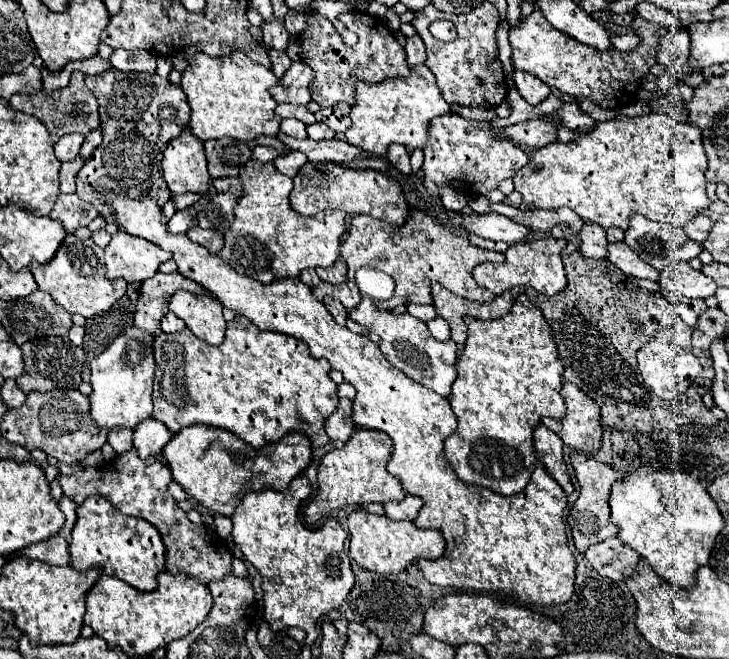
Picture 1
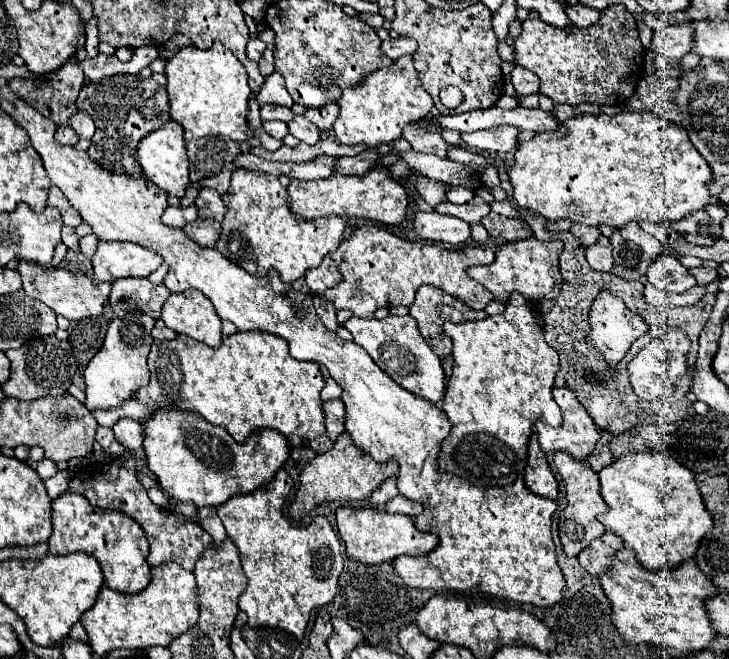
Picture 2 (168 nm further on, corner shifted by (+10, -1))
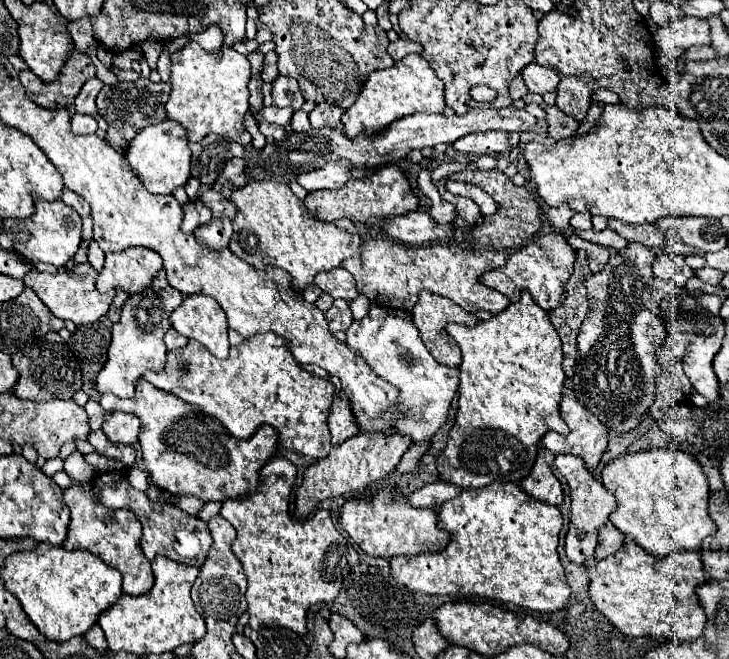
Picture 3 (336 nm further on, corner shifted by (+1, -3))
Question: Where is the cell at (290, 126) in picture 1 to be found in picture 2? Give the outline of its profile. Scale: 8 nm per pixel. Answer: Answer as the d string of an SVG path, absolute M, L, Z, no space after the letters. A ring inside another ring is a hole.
M264 122L262 126L264 126L264 130L266 130L270 136L274 136L274 138L278 138L278 140L282 140L284 136L288 136L288 126L286 126L284 122Z

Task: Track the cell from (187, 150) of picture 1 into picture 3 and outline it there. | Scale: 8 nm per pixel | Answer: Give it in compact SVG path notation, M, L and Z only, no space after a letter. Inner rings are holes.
M163 120L157 126L147 126L123 148L123 158L129 162L129 168L143 182L145 190L151 194L171 194L175 188L185 186L189 180L189 160L191 150L187 146L185 128L173 120Z

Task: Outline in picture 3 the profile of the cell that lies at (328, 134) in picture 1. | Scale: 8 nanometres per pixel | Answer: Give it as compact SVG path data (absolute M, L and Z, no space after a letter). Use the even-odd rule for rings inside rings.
M297 110L297 112L293 112L291 126L293 126L293 130L295 130L295 132L307 132L307 130L311 128L311 124L309 124L309 118L307 118L307 114L305 114L303 110Z

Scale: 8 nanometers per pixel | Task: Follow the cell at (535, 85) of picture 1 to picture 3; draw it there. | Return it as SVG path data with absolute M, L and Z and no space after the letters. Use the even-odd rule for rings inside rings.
M531 62L523 70L523 80L525 80L529 92L545 94L545 92L553 92L557 88L559 74L553 72L551 68L547 68L547 66L541 66L537 62Z

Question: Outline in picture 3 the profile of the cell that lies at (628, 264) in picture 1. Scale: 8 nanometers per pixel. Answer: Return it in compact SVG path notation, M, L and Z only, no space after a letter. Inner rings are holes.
M577 234L569 236L569 244L575 246L577 250L585 250L587 252L591 272L599 272L607 264L607 260L609 260L609 248L599 246L599 244L591 244L587 240L581 240Z

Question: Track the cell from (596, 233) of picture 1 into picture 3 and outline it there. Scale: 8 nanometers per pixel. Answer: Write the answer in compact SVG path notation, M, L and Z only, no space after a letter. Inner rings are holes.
M605 228L601 232L595 232L595 230L577 230L577 234L583 240L589 240L589 242L605 246L605 248L615 248L615 250L627 248L627 240L621 238L621 236L617 236L617 232L613 232L611 228Z

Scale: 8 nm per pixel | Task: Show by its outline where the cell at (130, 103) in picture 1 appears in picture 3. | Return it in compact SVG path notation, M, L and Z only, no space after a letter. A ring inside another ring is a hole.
M139 78L137 82L119 82L115 86L103 86L97 96L97 112L109 124L109 130L107 130L109 140L107 142L119 152L145 126L159 124L161 120L165 120L167 118L165 102L169 100L169 92L171 92L169 84L151 82L147 78Z

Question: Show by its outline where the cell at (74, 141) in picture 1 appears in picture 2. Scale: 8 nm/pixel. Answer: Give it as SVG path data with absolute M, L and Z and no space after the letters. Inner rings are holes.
M58 128L56 130L56 142L64 146L74 146L78 142L78 134L72 128Z

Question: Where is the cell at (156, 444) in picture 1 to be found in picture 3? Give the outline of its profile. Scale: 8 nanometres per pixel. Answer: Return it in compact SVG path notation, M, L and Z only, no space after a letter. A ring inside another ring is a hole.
M111 412L105 414L101 430L115 444L135 444L139 436L139 420L133 414Z

